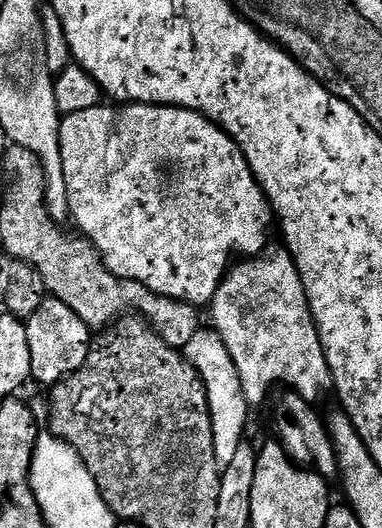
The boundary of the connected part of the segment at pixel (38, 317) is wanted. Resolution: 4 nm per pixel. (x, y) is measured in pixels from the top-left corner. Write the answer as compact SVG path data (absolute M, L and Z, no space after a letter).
M49 295L26 324L27 340L31 349L32 380L41 385L52 387L58 385L63 378L78 373L83 363L89 358L91 348L91 330L67 305L58 297Z

